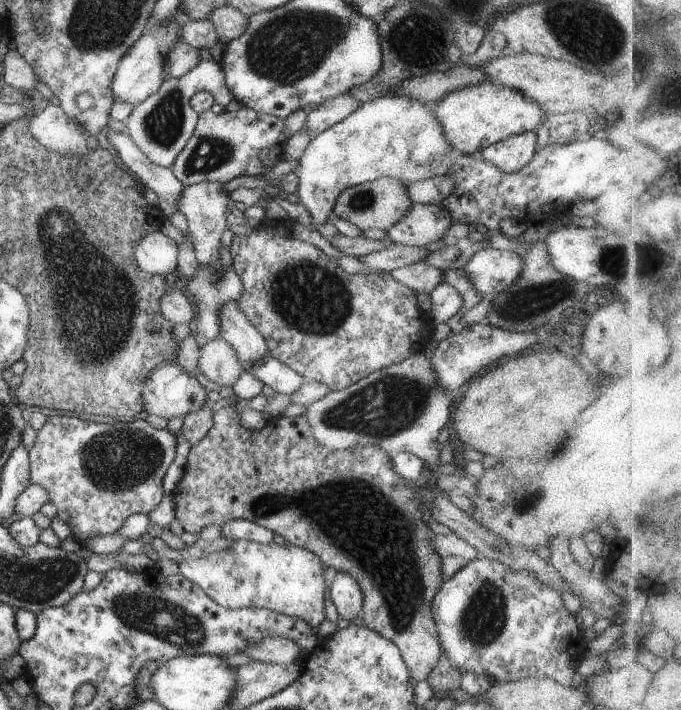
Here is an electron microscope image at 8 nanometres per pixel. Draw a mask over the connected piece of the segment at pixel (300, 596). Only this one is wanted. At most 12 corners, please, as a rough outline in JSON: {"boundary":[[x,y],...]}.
{"boundary":[[238,540],[179,574],[228,609],[317,630],[326,567],[306,548]]}

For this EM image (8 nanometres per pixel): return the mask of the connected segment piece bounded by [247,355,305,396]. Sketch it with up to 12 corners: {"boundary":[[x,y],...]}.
{"boundary":[[266,356],[247,372],[276,393],[292,395],[305,383],[278,358]]}

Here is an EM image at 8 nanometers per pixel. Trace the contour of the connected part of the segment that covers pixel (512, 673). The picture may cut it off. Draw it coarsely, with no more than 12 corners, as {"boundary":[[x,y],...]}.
{"boundary":[[491,559],[442,582],[432,618],[462,674],[572,686],[575,614]]}

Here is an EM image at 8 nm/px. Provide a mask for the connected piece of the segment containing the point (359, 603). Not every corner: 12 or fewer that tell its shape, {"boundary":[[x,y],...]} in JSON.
{"boundary":[[331,572],[330,598],[342,620],[355,623],[363,608],[359,583]]}

